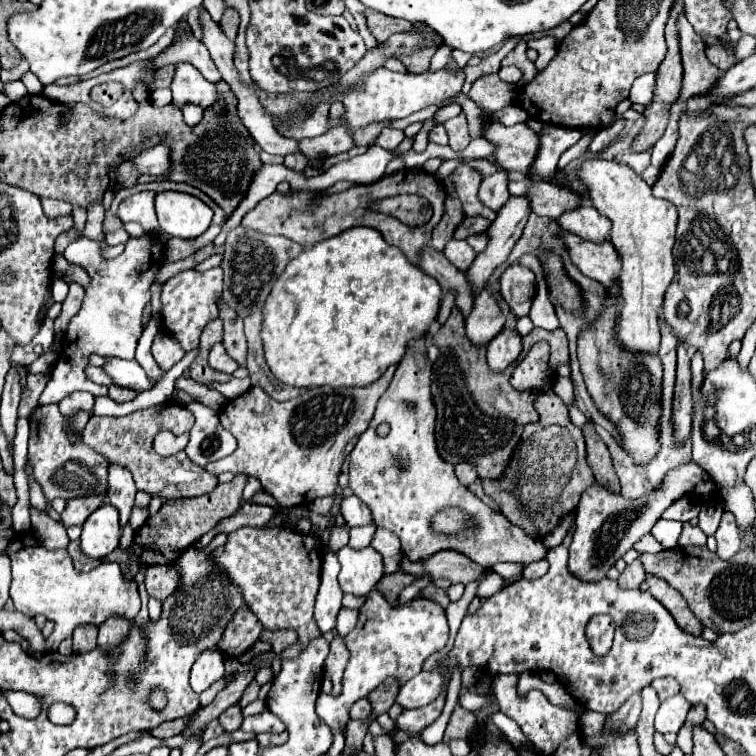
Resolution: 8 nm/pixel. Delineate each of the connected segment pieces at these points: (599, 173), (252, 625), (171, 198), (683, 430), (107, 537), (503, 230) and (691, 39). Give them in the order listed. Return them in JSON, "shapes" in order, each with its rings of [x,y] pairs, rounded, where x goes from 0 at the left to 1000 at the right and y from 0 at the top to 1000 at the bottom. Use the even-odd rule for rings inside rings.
{"shapes":[[[[775,210],[765,224],[765,237],[775,245],[783,271],[810,292],[810,321],[823,337],[820,380],[825,406],[817,425],[817,454],[833,467],[868,470],[873,459],[870,417],[878,385],[892,366],[892,311],[897,282],[881,263],[868,263],[862,247],[828,216],[804,210]]],[[[320,803],[310,811],[304,824],[299,827],[296,840],[288,851],[288,858],[302,869],[315,872],[325,861],[331,861],[333,853],[344,851],[347,835],[349,835],[349,829],[339,819],[339,813],[333,813],[333,808],[328,808],[328,803]]],[[[214,253],[206,258],[206,284],[220,311],[243,316],[267,311],[280,292],[280,276],[272,269],[233,253]]],[[[897,454],[897,491],[894,491],[894,520],[892,520],[892,567],[894,578],[905,583],[915,565],[915,515],[913,515],[913,470],[910,462]]],[[[148,668],[130,671],[111,692],[106,708],[106,726],[122,739],[138,739],[156,724],[159,694],[156,676]]],[[[677,258],[669,266],[669,271],[656,282],[656,290],[653,290],[653,295],[646,303],[646,324],[643,324],[643,329],[630,337],[627,348],[616,358],[616,369],[622,374],[622,382],[624,382],[624,390],[627,393],[643,380],[643,374],[646,374],[648,364],[656,358],[656,353],[661,353],[672,343],[672,337],[677,335],[683,319],[690,313],[690,303],[693,303],[698,287],[701,287],[701,266],[698,266],[698,258],[688,258],[688,261],[680,261]]],[[[899,17],[894,25],[897,49],[899,49],[899,70],[905,86],[905,115],[899,123],[899,136],[915,126],[926,126],[942,115],[942,110],[952,102],[952,91],[934,78],[934,60],[921,46],[915,33],[910,30],[907,20]]]]}

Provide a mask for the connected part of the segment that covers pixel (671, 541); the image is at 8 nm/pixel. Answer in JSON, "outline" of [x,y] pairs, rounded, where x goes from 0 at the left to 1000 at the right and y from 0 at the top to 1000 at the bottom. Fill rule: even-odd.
{"outline":[[[870,687],[870,692],[862,697],[862,708],[876,718],[876,724],[884,721],[894,721],[897,713],[897,702],[894,702],[894,689],[884,689],[884,687]]]}

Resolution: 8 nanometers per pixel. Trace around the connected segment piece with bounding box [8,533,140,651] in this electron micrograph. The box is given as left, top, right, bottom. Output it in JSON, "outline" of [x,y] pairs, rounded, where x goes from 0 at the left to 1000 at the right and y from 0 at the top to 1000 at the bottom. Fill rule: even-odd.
{"outline":[[[21,705],[13,716],[11,734],[16,739],[13,790],[19,795],[19,806],[37,816],[53,811],[74,827],[69,840],[61,845],[61,861],[74,861],[79,848],[93,843],[101,827],[132,827],[143,813],[151,811],[175,819],[185,808],[180,771],[172,771],[161,763],[161,753],[156,745],[132,745],[116,758],[103,758],[87,726],[63,729],[50,721],[45,716],[45,708],[40,705]]]}

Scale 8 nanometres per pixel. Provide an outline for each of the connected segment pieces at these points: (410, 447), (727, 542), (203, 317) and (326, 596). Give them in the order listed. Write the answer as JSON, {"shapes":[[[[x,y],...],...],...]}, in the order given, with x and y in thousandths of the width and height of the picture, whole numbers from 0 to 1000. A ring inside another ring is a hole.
{"shapes":[[[[563,448],[545,451],[540,459],[540,467],[526,480],[526,488],[521,493],[516,512],[503,525],[497,546],[495,546],[487,567],[476,575],[471,591],[463,599],[463,647],[466,647],[466,652],[471,657],[476,657],[492,673],[492,684],[495,684],[497,697],[513,700],[529,710],[532,729],[545,742],[563,739],[585,726],[603,726],[638,750],[648,750],[659,742],[680,742],[680,745],[698,747],[704,742],[717,739],[720,729],[722,729],[717,716],[698,710],[688,697],[680,697],[677,692],[667,692],[667,681],[648,673],[638,660],[632,660],[624,649],[619,649],[614,642],[608,642],[608,636],[601,626],[601,615],[590,612],[582,604],[582,599],[577,594],[577,581],[574,581],[577,538],[571,533],[571,520],[569,520],[569,496],[571,496],[571,480],[563,472]],[[545,530],[550,533],[550,541],[540,541],[540,533],[545,533]],[[505,557],[513,557],[519,562],[519,567],[511,578],[497,575],[497,565]],[[593,671],[606,671],[616,681],[622,681],[627,687],[627,697],[606,702],[601,708],[577,705],[571,700],[571,681],[577,681],[577,676],[587,676]]],[[[966,676],[955,679],[955,689],[950,694],[947,713],[950,713],[950,734],[952,734],[952,739],[966,739],[974,729],[979,729],[981,710],[979,710],[979,702],[974,697],[971,681]]],[[[294,353],[270,358],[270,361],[259,356],[249,356],[249,358],[230,364],[228,369],[217,374],[214,380],[214,433],[222,443],[228,443],[241,456],[243,464],[259,462],[265,454],[267,435],[278,425],[288,422],[291,417],[288,398],[294,393],[294,374],[296,374]]],[[[433,730],[426,746],[423,782],[418,798],[418,824],[426,837],[444,829],[444,816],[452,803],[454,783],[447,770],[450,753],[444,733]]]]}

